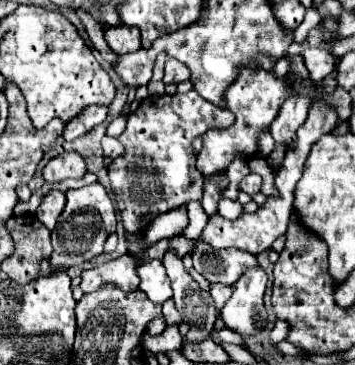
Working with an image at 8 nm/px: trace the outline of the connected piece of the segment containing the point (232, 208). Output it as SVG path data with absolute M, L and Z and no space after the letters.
M221 198L221 202L219 202L219 214L223 214L229 220L235 220L235 218L239 218L239 214L243 214L243 206L239 202Z

